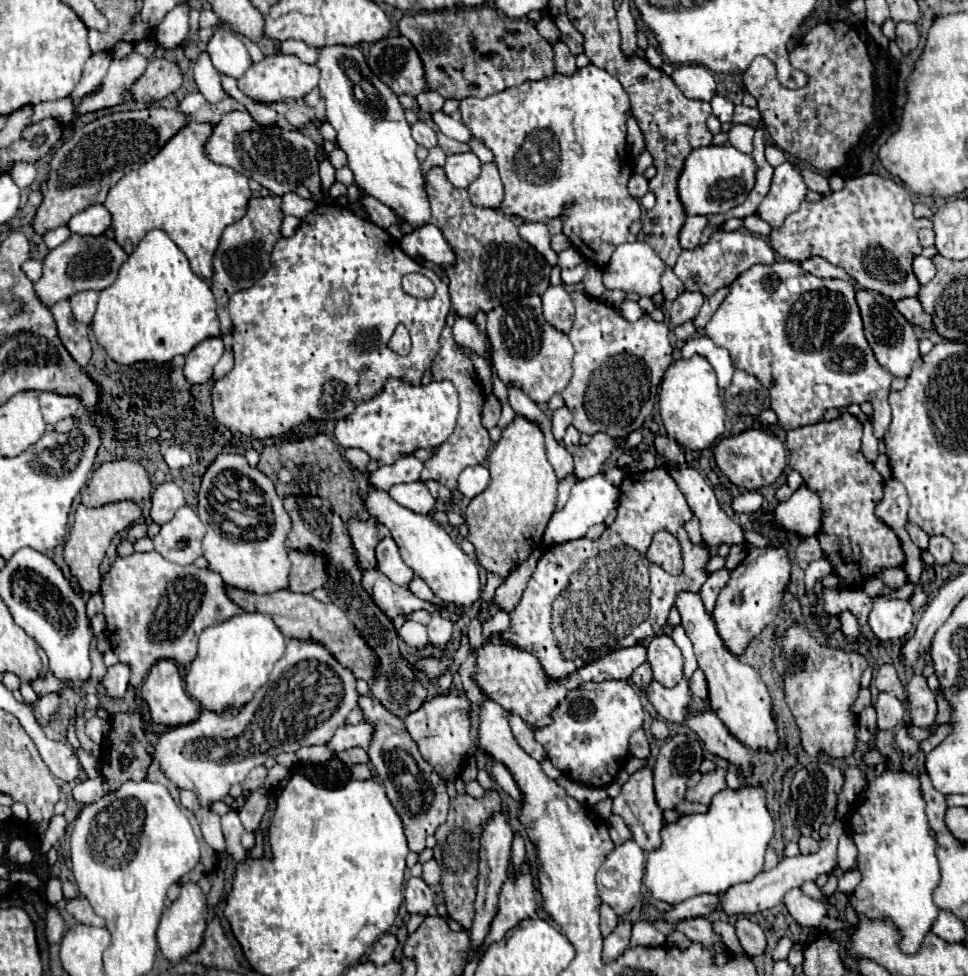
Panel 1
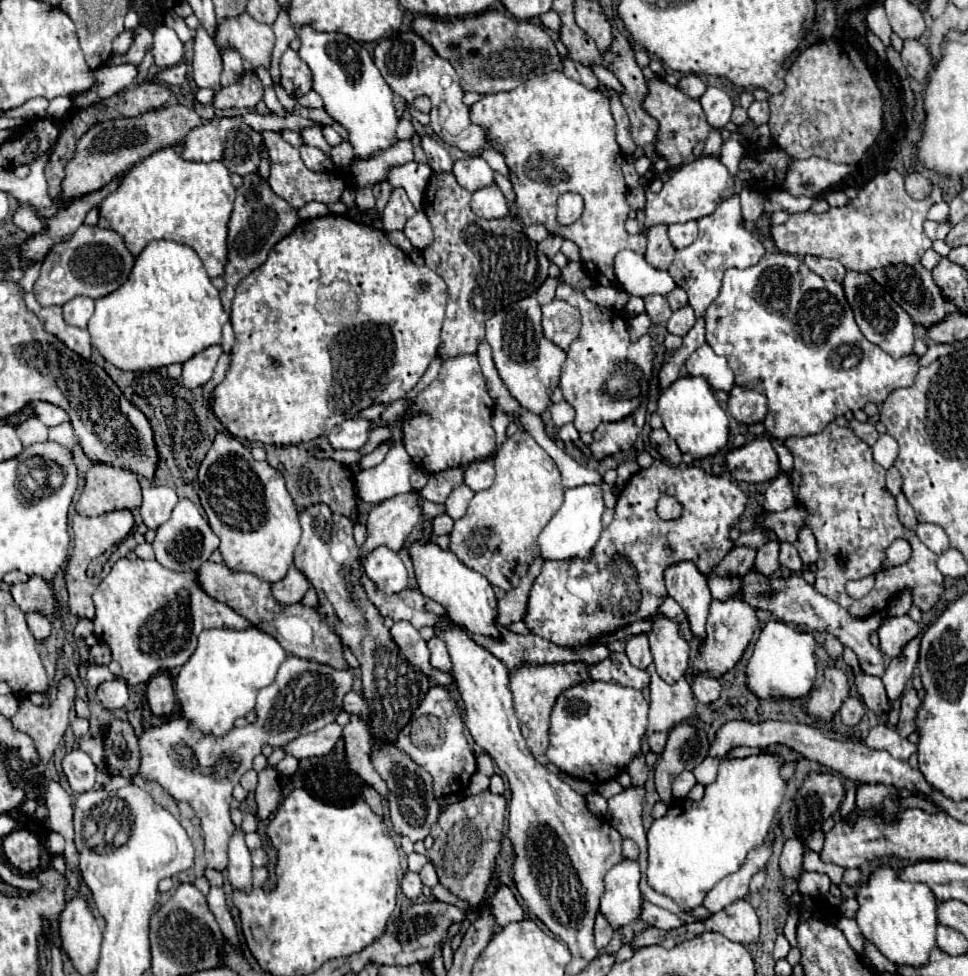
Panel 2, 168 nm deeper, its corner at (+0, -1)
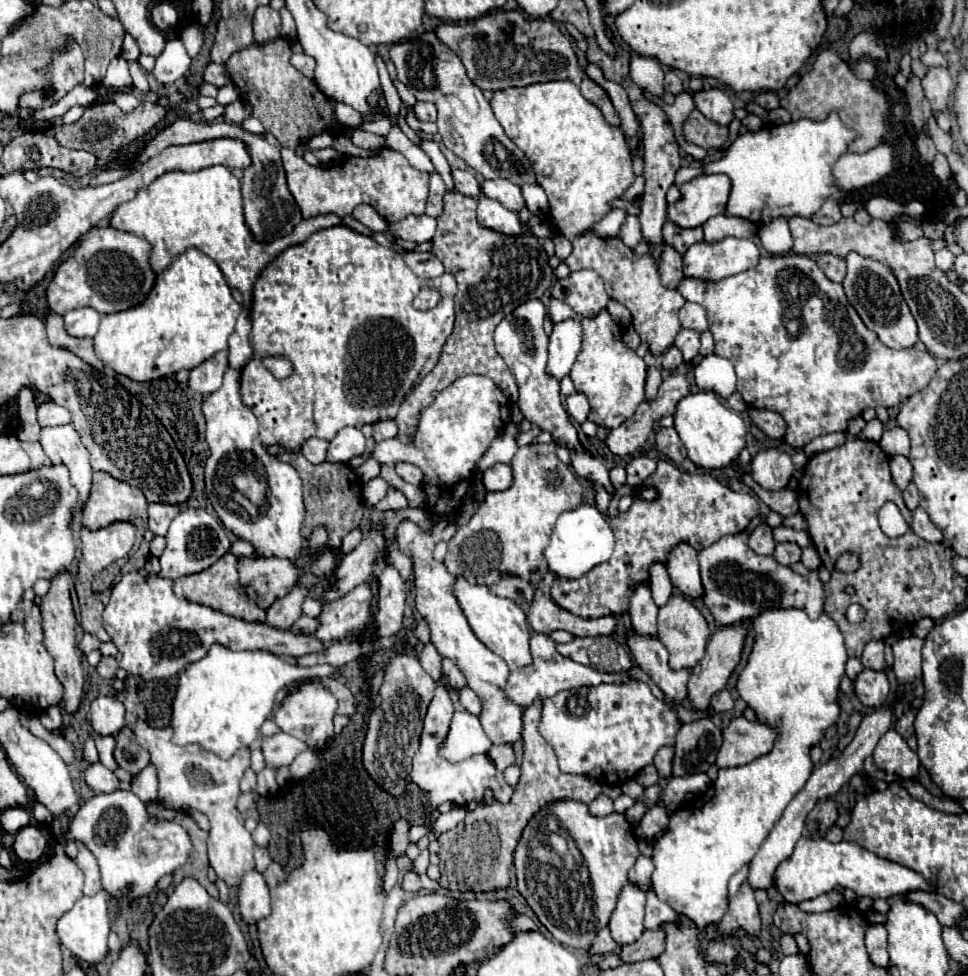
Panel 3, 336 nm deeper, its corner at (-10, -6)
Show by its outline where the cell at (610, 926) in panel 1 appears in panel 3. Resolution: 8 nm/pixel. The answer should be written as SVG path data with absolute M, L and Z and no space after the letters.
M603 928L599 934L597 934L597 938L593 940L593 944L589 946L589 954L599 954L599 956L603 956L603 954L611 954L611 952L615 952L615 948L617 948L617 944L615 944L615 940L611 938L611 934L609 934L609 928Z

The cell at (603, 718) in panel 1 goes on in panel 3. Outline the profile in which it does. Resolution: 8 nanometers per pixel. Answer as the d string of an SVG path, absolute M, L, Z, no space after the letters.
M641 680L561 690L553 698L543 700L539 722L539 734L553 746L561 772L583 774L609 786L621 786L623 782L635 778L647 764L653 764L653 756L661 746L675 744L675 734L679 728L681 722L675 710L657 700L651 694L651 688Z

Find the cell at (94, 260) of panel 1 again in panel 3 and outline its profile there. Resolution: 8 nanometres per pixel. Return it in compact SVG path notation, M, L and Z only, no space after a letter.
M91 228L75 252L63 260L47 286L51 312L65 314L75 308L95 308L99 314L115 314L139 306L151 292L157 274L149 266L151 244L129 232L115 228Z

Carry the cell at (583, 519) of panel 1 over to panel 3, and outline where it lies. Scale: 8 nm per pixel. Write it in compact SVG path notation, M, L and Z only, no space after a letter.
M581 504L577 510L569 510L559 516L551 534L551 542L545 550L545 560L551 574L555 574L557 578L573 580L587 574L593 566L607 562L613 554L613 546L615 540L607 518L595 506Z

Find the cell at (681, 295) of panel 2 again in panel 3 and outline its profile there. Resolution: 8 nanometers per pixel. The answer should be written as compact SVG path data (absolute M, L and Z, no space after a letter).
M685 302L685 306L679 312L679 322L683 328L695 330L703 334L707 330L707 318L705 318L705 308L693 302Z

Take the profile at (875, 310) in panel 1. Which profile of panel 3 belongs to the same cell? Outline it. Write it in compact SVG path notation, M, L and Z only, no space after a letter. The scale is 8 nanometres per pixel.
M849 252L845 256L845 260L847 260L847 276L843 280L843 288L845 288L849 304L857 310L857 314L861 316L865 326L871 328L873 332L877 332L879 340L883 344L887 344L889 348L899 350L899 348L913 346L919 340L917 324L909 312L907 302L901 296L893 270L889 270L889 266L885 266L873 258L861 258L861 254L857 254L857 252Z

